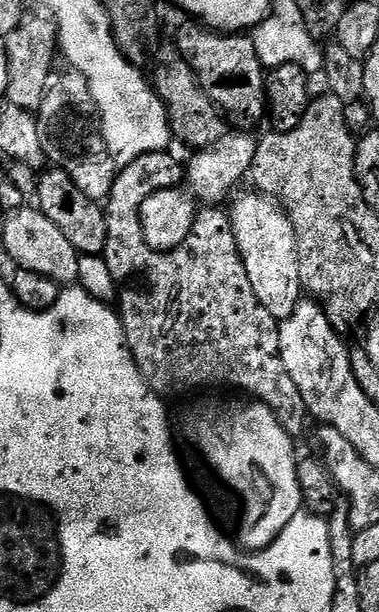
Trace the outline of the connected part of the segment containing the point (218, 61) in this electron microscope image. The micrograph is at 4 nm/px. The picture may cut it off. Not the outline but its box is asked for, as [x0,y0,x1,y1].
[175,19,267,122]

